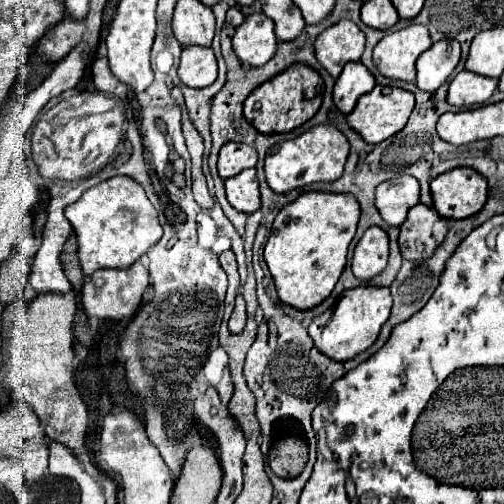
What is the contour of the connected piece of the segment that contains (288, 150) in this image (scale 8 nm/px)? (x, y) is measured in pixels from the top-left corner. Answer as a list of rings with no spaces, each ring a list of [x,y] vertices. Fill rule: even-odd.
[[[317,124],[293,140],[285,140],[267,150],[265,174],[273,192],[285,194],[293,188],[301,188],[311,182],[333,182],[343,174],[343,166],[349,154],[349,140],[333,124]]]

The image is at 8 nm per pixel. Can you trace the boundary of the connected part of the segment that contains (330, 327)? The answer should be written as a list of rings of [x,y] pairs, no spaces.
[[[379,286],[351,288],[341,294],[339,302],[333,308],[323,312],[309,324],[309,336],[313,336],[313,342],[323,354],[331,356],[333,360],[349,360],[377,340],[381,326],[389,318],[389,312],[391,312],[389,288]]]

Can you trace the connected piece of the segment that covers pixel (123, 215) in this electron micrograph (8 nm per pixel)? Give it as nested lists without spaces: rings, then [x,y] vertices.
[[[127,176],[109,178],[89,188],[77,202],[65,208],[65,216],[75,230],[85,276],[91,276],[99,268],[129,268],[163,236],[157,210],[145,196],[143,186]]]

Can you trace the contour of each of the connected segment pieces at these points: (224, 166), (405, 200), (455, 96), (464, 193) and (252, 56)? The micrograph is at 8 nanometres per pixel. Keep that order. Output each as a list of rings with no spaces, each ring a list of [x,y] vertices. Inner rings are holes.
[[[229,142],[219,152],[219,176],[223,180],[237,176],[245,168],[253,168],[257,164],[257,150],[243,142]]]
[[[407,174],[385,180],[377,186],[375,204],[389,226],[401,226],[409,208],[419,204],[419,182]]]
[[[461,70],[449,84],[447,102],[459,108],[485,104],[491,98],[495,88],[497,88],[495,78],[487,78],[487,76],[469,72],[469,70]]]
[[[453,168],[431,180],[431,196],[443,218],[469,218],[485,206],[487,180],[473,168]]]
[[[263,12],[247,16],[245,22],[235,30],[233,50],[241,62],[253,68],[269,62],[277,50],[277,36],[269,16]]]

